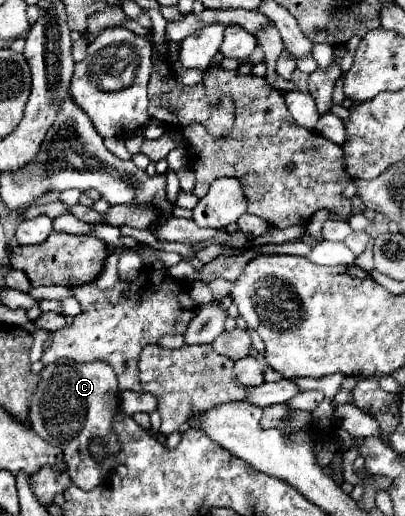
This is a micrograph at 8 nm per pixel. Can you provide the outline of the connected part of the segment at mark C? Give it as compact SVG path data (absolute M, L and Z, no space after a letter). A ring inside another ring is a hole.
M58 359L44 365L40 375L42 381L30 401L32 429L44 441L62 449L72 483L82 489L92 489L100 483L100 471L88 451L88 441L92 437L100 437L108 443L116 441L112 433L112 417L118 409L116 375L106 361L76 363L68 359Z

